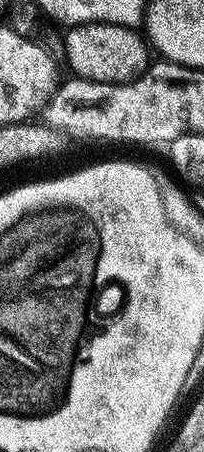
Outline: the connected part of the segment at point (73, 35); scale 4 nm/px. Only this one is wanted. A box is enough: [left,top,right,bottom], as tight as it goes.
[63,23,149,85]

